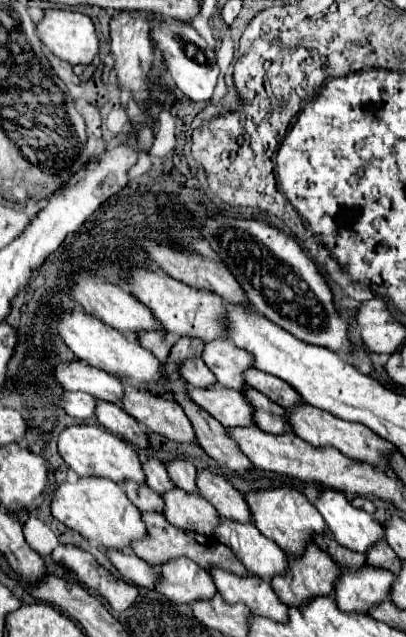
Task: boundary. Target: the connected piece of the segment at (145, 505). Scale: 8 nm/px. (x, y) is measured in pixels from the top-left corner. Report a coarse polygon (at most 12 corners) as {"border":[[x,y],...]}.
{"border":[[124,483],[128,499],[142,511],[164,513],[164,499],[148,485]]}

